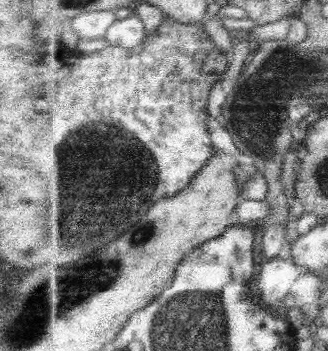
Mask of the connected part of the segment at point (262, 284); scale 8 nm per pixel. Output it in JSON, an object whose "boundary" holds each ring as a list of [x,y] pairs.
{"boundary":[[[281,257],[270,259],[262,264],[258,278],[260,302],[271,307],[281,305],[283,300],[286,300],[290,296],[290,292],[294,290],[303,271],[304,268],[295,261],[286,262]]]}

